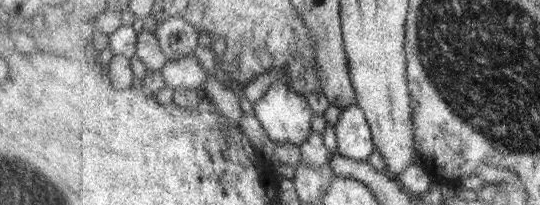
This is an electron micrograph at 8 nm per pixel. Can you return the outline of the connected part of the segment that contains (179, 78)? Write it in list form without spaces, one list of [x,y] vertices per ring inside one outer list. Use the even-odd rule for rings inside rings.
[[[195,54],[179,60],[169,59],[161,72],[166,85],[174,91],[204,87],[205,81],[209,79],[207,70],[199,64]]]

